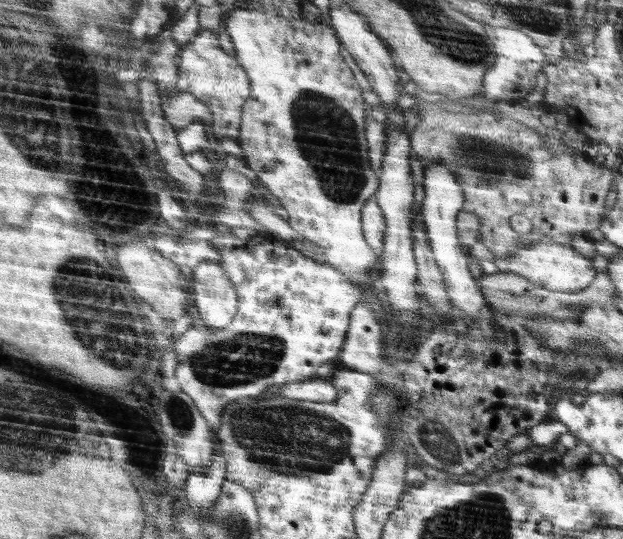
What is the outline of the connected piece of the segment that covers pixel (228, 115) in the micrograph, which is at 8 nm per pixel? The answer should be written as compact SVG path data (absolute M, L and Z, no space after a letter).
M199 32L189 45L183 47L178 90L196 94L197 98L210 106L213 113L212 128L217 140L238 138L242 106L250 95L250 80L235 57L221 50L217 32Z

